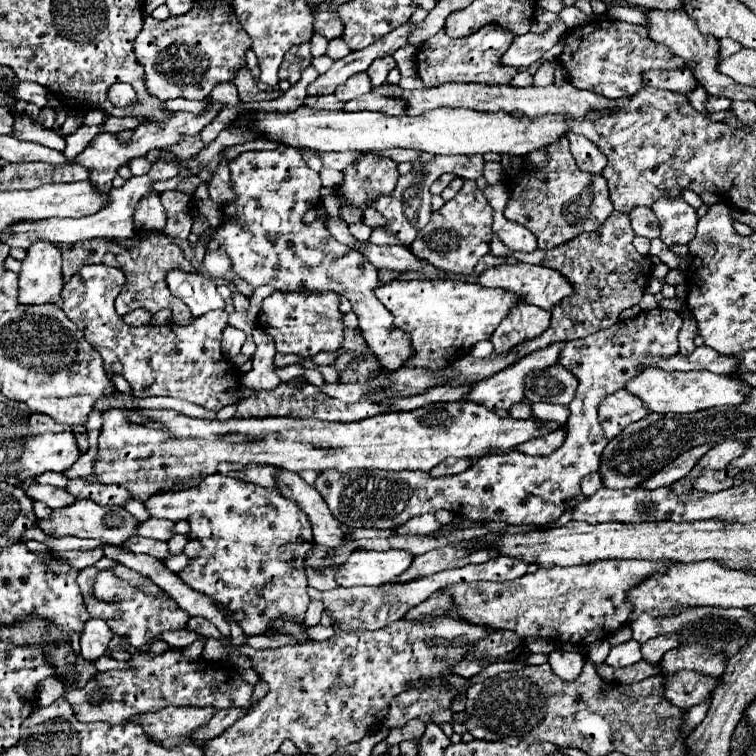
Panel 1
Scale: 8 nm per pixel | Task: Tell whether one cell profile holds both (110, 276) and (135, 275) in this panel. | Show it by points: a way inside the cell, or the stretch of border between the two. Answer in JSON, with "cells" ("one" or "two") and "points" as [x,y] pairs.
{"cells":"two","points":[[71,279],[85,265],[106,265],[122,270],[124,276],[126,276],[126,284],[124,284],[123,291],[115,301],[116,312],[121,316]]}

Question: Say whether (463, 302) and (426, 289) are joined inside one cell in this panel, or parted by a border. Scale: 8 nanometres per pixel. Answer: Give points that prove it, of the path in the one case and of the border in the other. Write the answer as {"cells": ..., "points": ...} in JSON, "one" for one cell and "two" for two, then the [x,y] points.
{"cells":"one","points":[[446,298]]}

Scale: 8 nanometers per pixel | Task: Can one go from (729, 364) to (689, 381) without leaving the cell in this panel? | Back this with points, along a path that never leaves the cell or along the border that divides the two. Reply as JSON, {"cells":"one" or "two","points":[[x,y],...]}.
{"cells":"two","points":[[644,367],[661,368],[662,370],[668,372],[705,370],[709,373],[723,375],[734,374]]}

